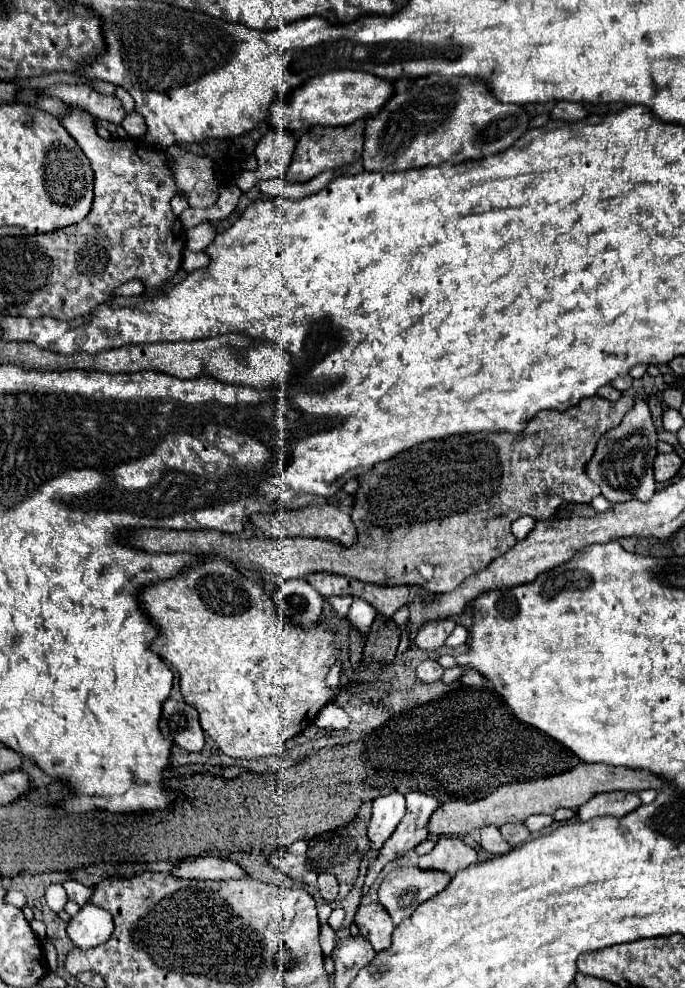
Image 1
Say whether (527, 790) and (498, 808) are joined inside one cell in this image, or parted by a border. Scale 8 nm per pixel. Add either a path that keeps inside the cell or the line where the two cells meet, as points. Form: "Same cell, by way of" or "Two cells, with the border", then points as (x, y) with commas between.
Same cell, by way of (500, 810)

